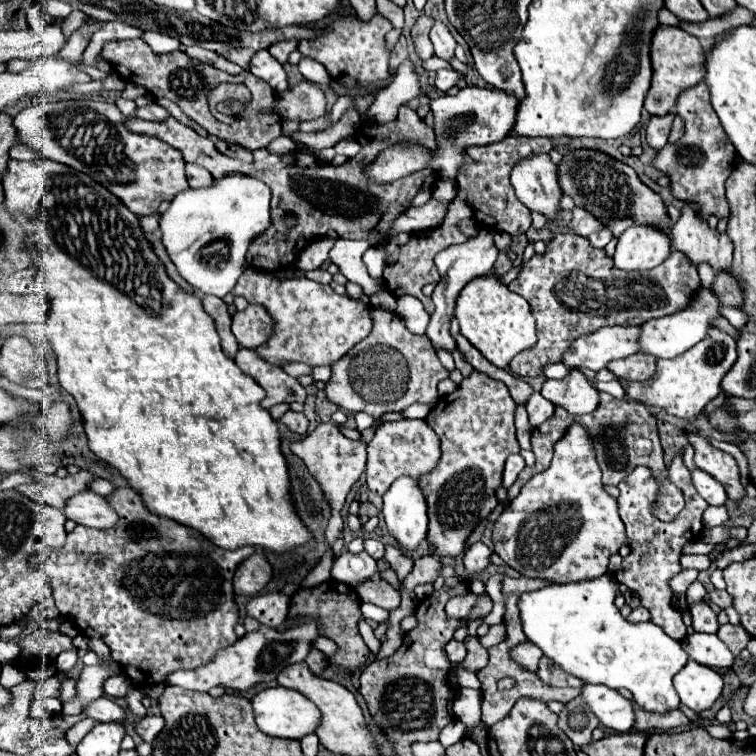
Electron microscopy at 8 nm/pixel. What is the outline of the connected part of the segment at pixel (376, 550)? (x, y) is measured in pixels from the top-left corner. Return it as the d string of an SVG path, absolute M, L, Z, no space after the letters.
M367 538L365 540L365 552L371 556L371 558L375 558L375 560L379 560L379 558L383 558L383 544L379 542L379 540L373 540L373 538Z

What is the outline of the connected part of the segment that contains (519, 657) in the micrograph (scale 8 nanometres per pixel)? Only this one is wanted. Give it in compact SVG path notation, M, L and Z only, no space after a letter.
M523 642L523 644L515 646L511 654L513 654L515 662L519 662L525 670L537 672L537 662L543 656L543 650L539 650L539 646L535 646L531 642Z

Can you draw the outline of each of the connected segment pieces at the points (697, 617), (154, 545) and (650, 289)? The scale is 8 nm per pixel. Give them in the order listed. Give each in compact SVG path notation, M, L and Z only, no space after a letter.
M699 602L699 604L691 606L691 616L693 616L693 630L695 632L717 634L717 630L719 630L717 614L705 602Z
M115 488L107 500L117 512L117 526L107 530L93 530L77 526L67 534L67 544L55 554L45 554L41 568L49 574L55 604L63 618L75 624L77 632L85 638L101 638L109 648L115 662L121 664L127 678L135 688L149 688L167 678L175 670L189 670L211 660L215 650L237 642L235 626L239 610L233 594L233 574L237 566L249 558L255 548L219 550L219 546L199 538L167 518L159 518L143 506L143 500L129 488Z
M555 234L547 244L545 254L535 254L527 260L519 276L507 286L523 296L537 322L537 344L523 354L517 354L509 370L515 376L543 376L547 364L563 362L565 350L581 336L603 326L643 324L651 318L661 318L689 306L691 298L701 290L697 268L689 264L685 254L673 250L661 266L645 272L623 272L613 266L605 250L597 250L587 238L577 234Z

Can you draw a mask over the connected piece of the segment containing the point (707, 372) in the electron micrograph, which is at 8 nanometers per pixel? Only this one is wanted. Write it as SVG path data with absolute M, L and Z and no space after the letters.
M711 328L707 338L695 344L685 354L675 356L671 360L657 360L655 376L645 382L629 384L625 392L637 402L643 402L645 406L659 406L677 418L695 418L713 398L717 398L717 394L721 392L721 378L729 372L735 360L737 360L737 344L733 336L717 328L715 330Z

